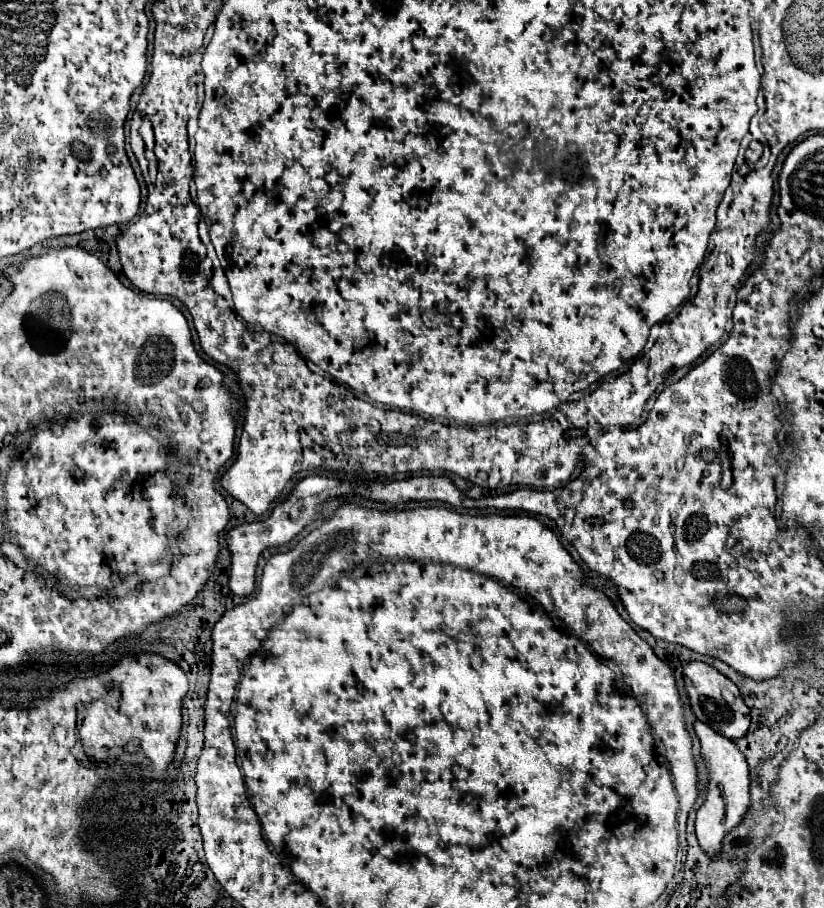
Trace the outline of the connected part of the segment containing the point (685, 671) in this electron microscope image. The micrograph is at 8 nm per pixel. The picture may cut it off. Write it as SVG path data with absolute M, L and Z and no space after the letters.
M686 662L682 666L682 678L684 678L686 694L690 698L690 708L700 722L708 724L712 730L720 732L722 736L730 740L736 740L748 732L748 726L750 726L748 712L750 710L744 704L736 684L732 684L726 676L722 676L718 670L714 670L712 666L704 662Z

